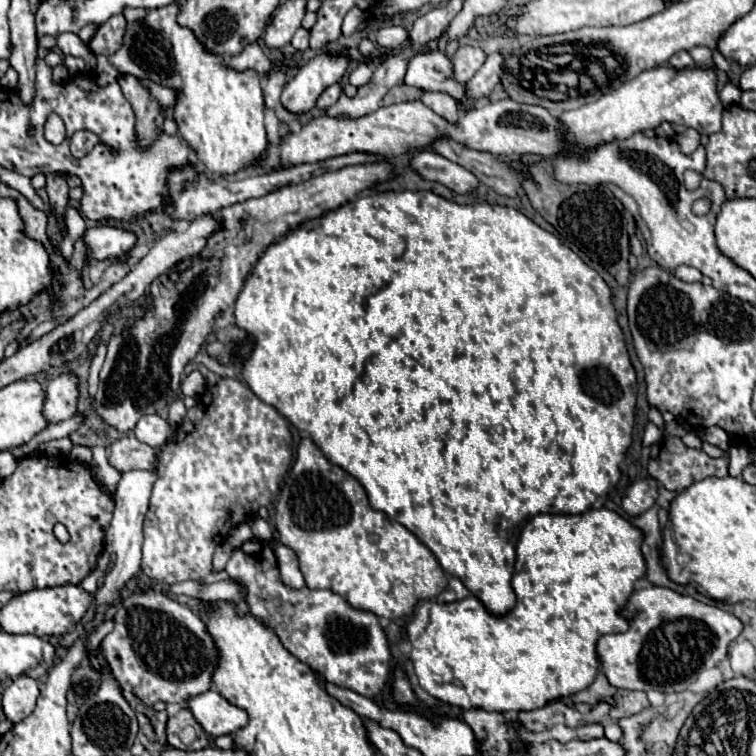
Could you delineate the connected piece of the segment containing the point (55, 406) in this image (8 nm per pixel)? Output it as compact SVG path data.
M58 375L46 385L46 403L44 403L44 419L48 425L70 419L76 411L76 379L70 375Z

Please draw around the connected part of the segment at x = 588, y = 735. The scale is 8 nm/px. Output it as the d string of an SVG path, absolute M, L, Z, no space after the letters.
M588 723L582 727L576 727L576 737L582 741L590 741L590 739L602 739L604 737L604 727L600 723Z

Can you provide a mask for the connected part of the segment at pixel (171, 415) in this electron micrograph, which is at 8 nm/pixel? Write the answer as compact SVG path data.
M178 398L168 406L168 421L172 426L178 427L182 424L187 413L182 399Z

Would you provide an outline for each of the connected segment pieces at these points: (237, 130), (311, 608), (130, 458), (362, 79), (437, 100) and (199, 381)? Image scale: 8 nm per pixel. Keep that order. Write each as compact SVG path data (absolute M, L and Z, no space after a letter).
M170 3L170 5L166 5L166 7L158 7L158 9L148 11L146 17L140 19L140 21L128 23L128 25L126 25L124 39L122 39L122 47L120 47L116 53L112 53L112 55L108 57L108 61L110 61L110 65L112 65L120 75L134 75L136 79L150 79L150 81L154 81L154 83L162 83L164 87L174 89L174 91L176 91L176 103L174 103L174 107L172 107L172 111L174 111L174 121L178 123L180 135L182 135L182 137L186 139L186 143L196 151L198 161L204 163L206 169L212 171L212 173L234 175L234 173L238 173L238 171L242 171L242 169L246 169L246 167L252 167L252 165L264 155L266 145L268 145L266 131L264 131L264 99L262 99L260 77L258 77L256 71L250 71L250 69L246 69L246 71L234 71L222 57L210 55L210 51L206 51L206 47L202 47L202 43L198 43L198 39L194 39L194 33L192 33L188 27L184 27L184 25L178 23L178 11L180 11L180 5L178 5L178 3Z
M246 541L234 549L226 573L248 591L250 613L276 631L282 645L300 661L308 663L328 683L352 689L368 699L378 697L392 677L392 651L380 619L352 607L330 589L292 589L280 579L274 547L268 541Z
M132 433L120 441L116 441L112 447L110 447L110 465L116 467L120 473L124 471L130 471L130 469L141 469L144 471L150 471L150 467L156 469L156 449L138 441Z
M360 63L360 65L350 73L348 83L350 83L350 85L354 85L354 87L362 87L362 85L366 85L366 83L370 81L372 73L374 73L374 67L372 67L372 65Z
M422 91L420 101L430 107L436 115L442 115L442 119L450 119L450 123L456 121L456 101L446 93L426 93Z
M192 371L188 373L184 379L182 379L182 385L180 385L182 393L184 395L190 395L190 397L200 397L204 391L206 391L206 381L204 377L200 375L200 371Z

